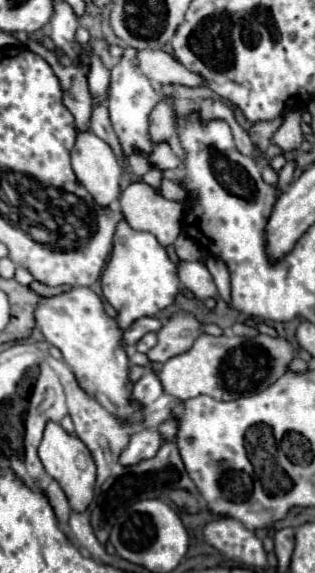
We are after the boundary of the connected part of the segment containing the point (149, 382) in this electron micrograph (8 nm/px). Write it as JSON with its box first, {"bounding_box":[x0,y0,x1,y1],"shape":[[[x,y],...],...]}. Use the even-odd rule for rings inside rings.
{"bounding_box":[133,371,163,409],"shape":[[[147,371],[135,385],[133,385],[133,399],[141,403],[141,409],[147,409],[153,405],[153,401],[163,393],[163,387],[157,379],[155,371]]]}

